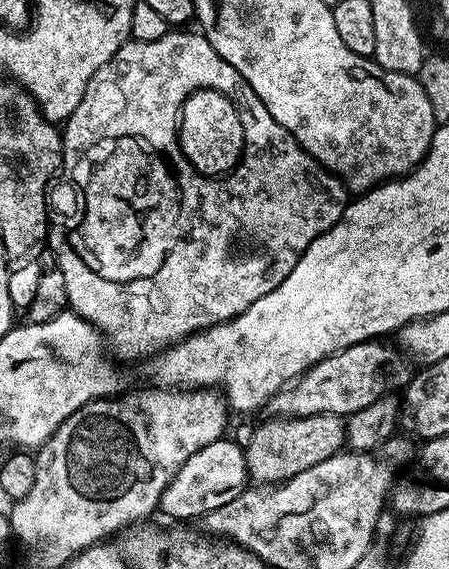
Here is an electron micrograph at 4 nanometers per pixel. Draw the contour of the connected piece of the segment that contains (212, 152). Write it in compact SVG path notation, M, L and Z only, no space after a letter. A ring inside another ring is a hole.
M201 89L191 94L180 107L179 145L189 162L195 162L205 172L234 170L242 158L244 148L244 125L241 124L236 106L216 90Z

